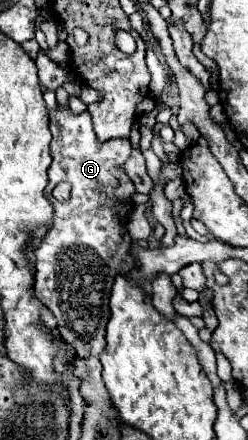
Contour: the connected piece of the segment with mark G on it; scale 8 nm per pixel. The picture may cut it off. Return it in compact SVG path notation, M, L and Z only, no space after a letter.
M55 108L51 112L51 134L53 164L49 168L49 186L45 188L45 196L49 198L51 190L63 180L67 180L73 190L67 202L51 200L55 208L53 226L35 250L35 294L55 314L57 332L69 346L75 348L77 358L87 358L89 354L99 356L105 350L105 326L109 322L109 296L113 280L117 274L121 274L121 270L125 270L125 262L131 262L131 256L127 256L131 246L127 222L133 212L131 194L135 192L135 186L123 170L123 164L129 160L133 148L127 138L99 142L97 134L93 132L91 116L87 112L75 116L69 112L69 108Z

